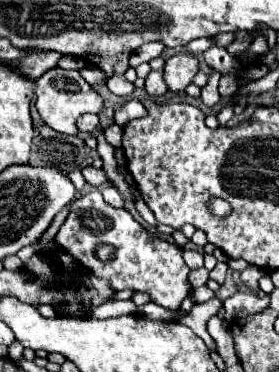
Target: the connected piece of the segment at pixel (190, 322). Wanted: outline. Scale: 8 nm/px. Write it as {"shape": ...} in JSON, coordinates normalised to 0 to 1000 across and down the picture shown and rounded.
{"shape":[[[756,801],[756,806],[735,812],[735,817],[699,817],[699,823],[677,833],[677,844],[663,844],[663,849],[642,855],[642,866],[663,871],[663,876],[677,876],[677,882],[742,925],[742,935],[749,935],[756,946],[771,946],[778,930],[771,930],[771,914],[749,903],[749,892],[742,892],[742,882],[735,882],[735,866],[742,866],[763,844],[778,844],[792,823],[799,823],[799,817],[792,817],[778,801]]]}

